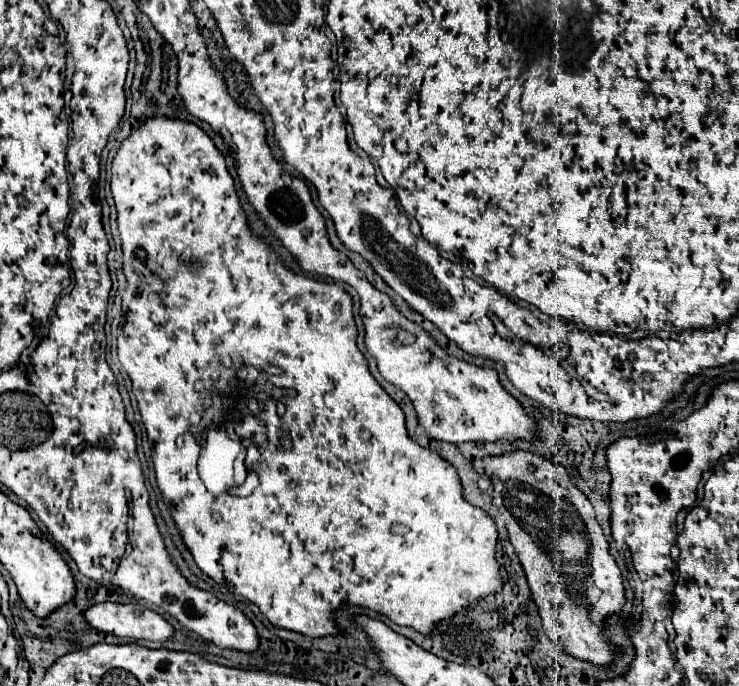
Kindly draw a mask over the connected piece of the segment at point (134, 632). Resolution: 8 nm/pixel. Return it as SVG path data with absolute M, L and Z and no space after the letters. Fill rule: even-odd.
M99 603L85 615L89 625L97 631L111 633L117 637L167 641L173 637L173 627L153 609L143 605L119 605L119 603Z

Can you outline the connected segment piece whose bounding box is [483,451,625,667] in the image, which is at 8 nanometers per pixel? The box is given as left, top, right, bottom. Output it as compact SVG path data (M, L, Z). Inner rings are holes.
M515 451L501 457L483 459L485 473L493 481L493 505L501 513L501 521L509 531L509 541L515 547L515 553L525 569L525 577L533 595L533 601L543 619L543 629L555 645L561 645L563 651L575 659L587 661L595 667L611 667L617 655L617 649L603 635L605 619L623 611L625 591L621 581L621 571L615 559L609 555L609 543L603 537L601 525L595 519L595 511L587 497L569 481L569 475L563 467L557 467L549 459ZM591 585L599 589L599 595L587 595Z

